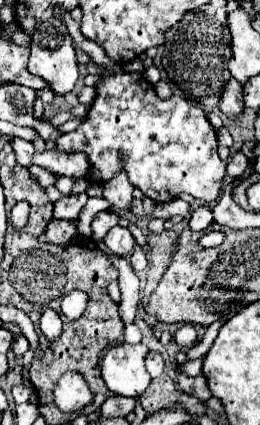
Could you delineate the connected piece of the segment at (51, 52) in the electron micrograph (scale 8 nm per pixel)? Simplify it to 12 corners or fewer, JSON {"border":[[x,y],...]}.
{"border":[[61,18],[35,28],[27,70],[63,96],[79,78]]}

